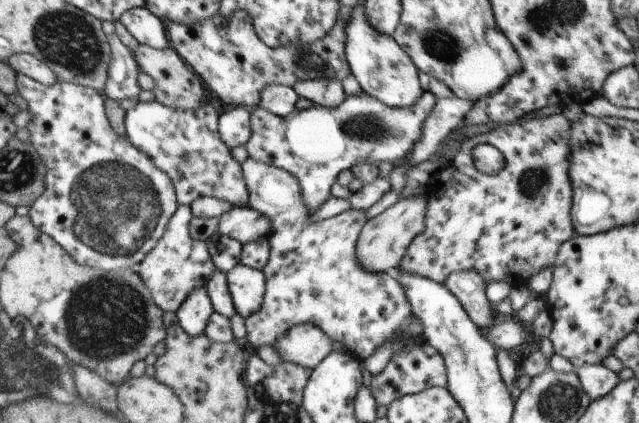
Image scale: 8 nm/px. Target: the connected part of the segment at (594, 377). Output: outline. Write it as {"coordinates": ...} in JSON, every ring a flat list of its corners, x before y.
{"coordinates":[[584,364,576,369,576,373,584,392,592,401,612,392,621,381,618,374,602,364]]}

